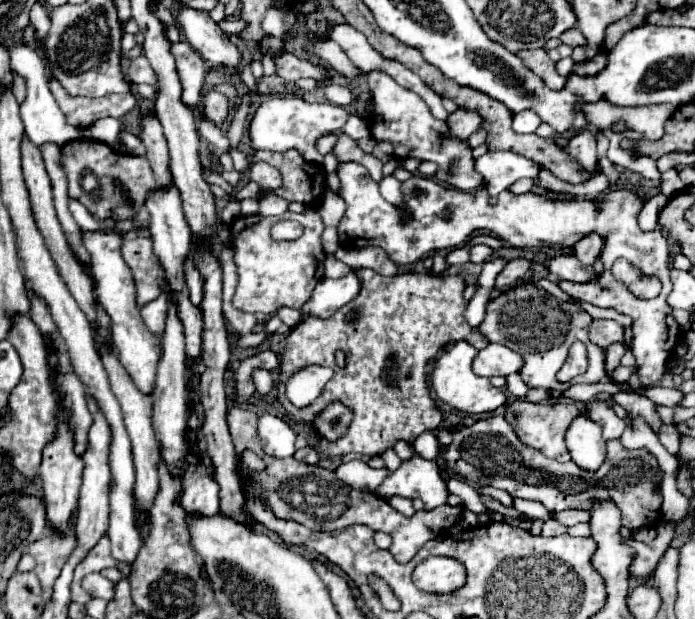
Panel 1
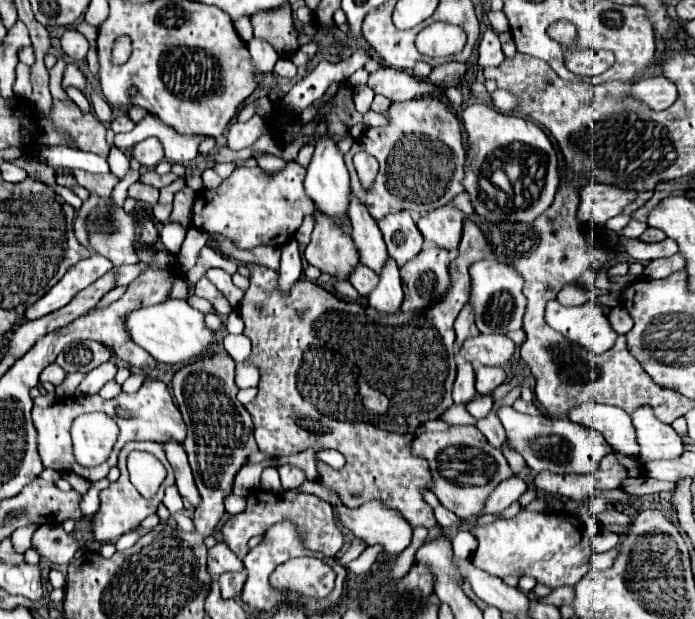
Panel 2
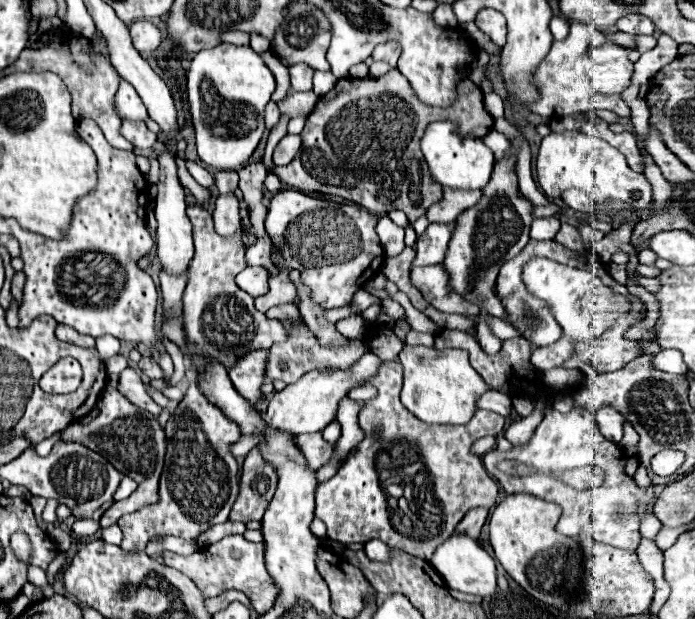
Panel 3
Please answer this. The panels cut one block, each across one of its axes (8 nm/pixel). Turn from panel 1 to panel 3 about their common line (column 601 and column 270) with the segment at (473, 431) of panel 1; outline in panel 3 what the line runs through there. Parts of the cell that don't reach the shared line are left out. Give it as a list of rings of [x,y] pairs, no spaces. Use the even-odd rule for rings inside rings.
[[[254,448],[242,466],[240,478],[240,494],[236,504],[232,506],[230,520],[232,522],[252,522],[262,520],[268,502],[274,496],[278,484],[278,476],[270,464],[264,462],[260,452]]]

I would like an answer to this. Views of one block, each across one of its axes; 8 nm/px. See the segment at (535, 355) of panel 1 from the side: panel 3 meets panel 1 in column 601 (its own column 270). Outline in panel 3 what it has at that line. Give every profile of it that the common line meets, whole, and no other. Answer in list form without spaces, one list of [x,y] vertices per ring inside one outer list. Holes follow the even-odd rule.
[[[282,320],[282,326],[288,330],[288,340],[276,342],[268,348],[266,378],[268,380],[284,380],[286,384],[296,382],[302,374],[306,374],[314,368],[340,368],[340,370],[346,370],[352,362],[356,362],[356,358],[370,352],[368,338],[372,338],[372,334],[378,334],[382,330],[382,326],[378,326],[378,322],[368,322],[364,334],[360,338],[348,340],[346,346],[322,346],[318,342],[318,338],[308,330],[306,324],[300,324],[300,322],[294,322],[294,320]]]

